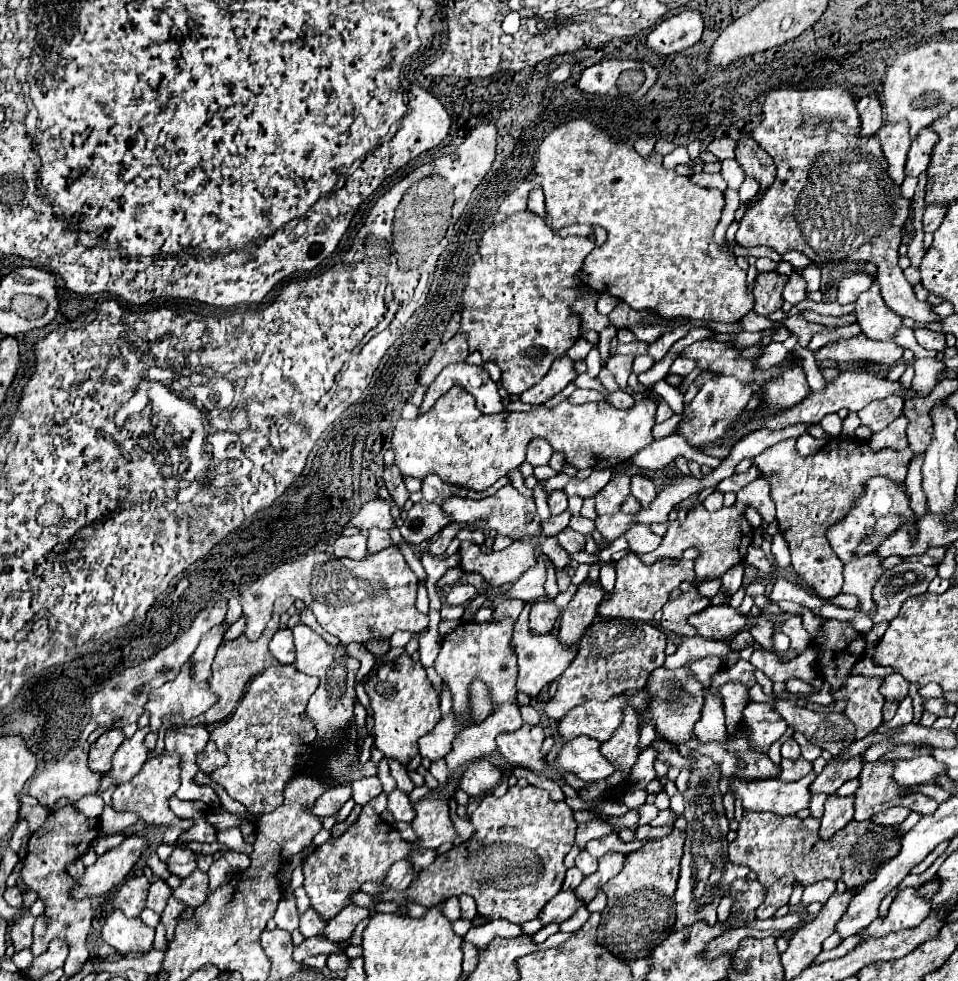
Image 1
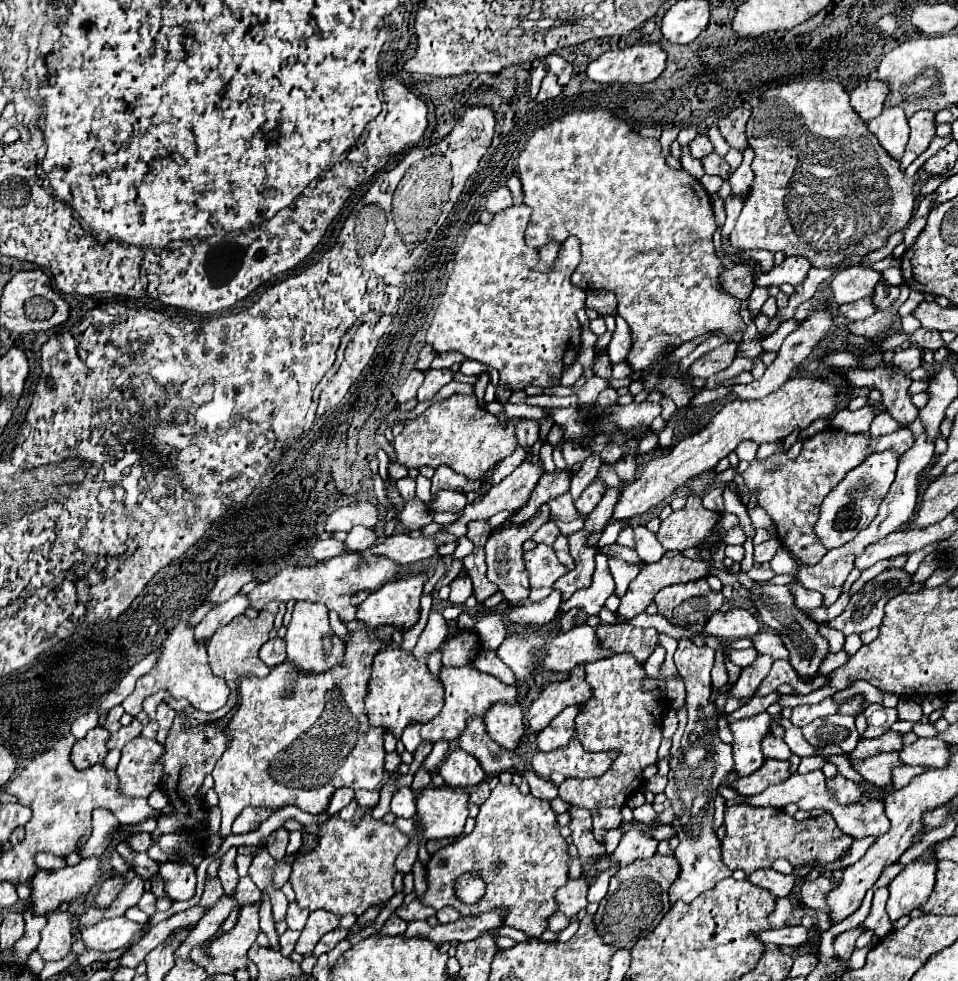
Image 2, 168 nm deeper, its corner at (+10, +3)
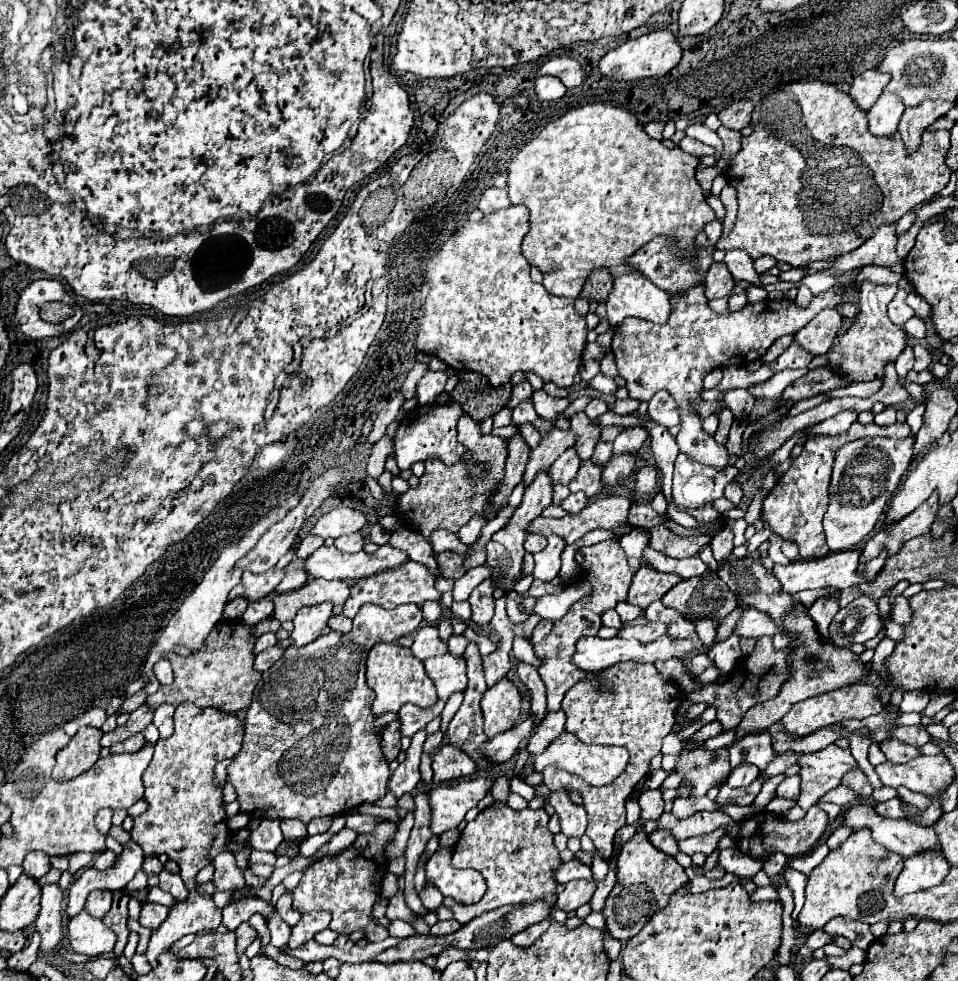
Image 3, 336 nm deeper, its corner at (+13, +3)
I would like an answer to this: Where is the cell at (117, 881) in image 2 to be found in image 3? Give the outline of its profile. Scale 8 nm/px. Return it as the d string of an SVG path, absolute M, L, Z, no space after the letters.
M93 890L87 898L85 910L95 916L95 918L103 918L111 908L111 892L109 890Z

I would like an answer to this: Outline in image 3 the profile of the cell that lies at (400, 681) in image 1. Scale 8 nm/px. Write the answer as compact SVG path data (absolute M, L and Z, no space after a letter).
M377 644L371 648L367 658L367 684L375 690L375 702L371 706L375 716L397 712L403 704L411 702L419 708L431 708L437 700L435 686L431 678L425 672L425 666L421 660L413 656L409 648L403 648L399 644Z

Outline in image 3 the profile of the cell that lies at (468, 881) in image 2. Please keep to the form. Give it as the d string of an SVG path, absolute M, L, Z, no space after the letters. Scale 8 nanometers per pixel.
M439 848L427 862L427 880L433 882L443 896L455 898L459 904L475 904L483 898L487 886L477 870L457 870L451 866L451 848Z

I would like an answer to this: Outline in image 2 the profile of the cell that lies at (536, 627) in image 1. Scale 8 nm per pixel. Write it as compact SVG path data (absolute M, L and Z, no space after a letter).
M544 504L544 506L538 508L538 512L536 512L530 520L526 520L526 522L522 522L522 524L506 522L504 528L502 528L500 532L494 532L494 534L488 538L488 542L486 542L486 548L484 548L484 550L486 550L486 564L488 564L488 580L498 586L498 590L504 594L504 598L506 598L510 604L520 602L520 600L528 598L528 594L530 594L528 570L526 570L526 566L524 566L524 560L522 560L522 554L524 554L524 552L522 552L522 544L524 544L526 540L530 540L530 538L534 536L534 532L536 532L542 524L546 524L548 520L550 520L550 506Z

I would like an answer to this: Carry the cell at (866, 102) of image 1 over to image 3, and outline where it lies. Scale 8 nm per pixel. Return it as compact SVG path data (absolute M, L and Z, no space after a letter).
M867 70L853 80L849 96L861 110L867 112L875 104L875 100L881 96L887 82L889 82L889 74L883 74L879 70Z

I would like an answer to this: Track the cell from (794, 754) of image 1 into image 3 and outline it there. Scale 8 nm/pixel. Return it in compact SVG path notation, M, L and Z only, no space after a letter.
M767 730L763 734L747 734L729 746L729 754L731 768L751 762L759 770L765 770L767 764L775 760L775 752L771 750L771 734Z

